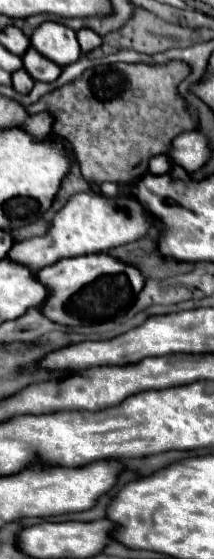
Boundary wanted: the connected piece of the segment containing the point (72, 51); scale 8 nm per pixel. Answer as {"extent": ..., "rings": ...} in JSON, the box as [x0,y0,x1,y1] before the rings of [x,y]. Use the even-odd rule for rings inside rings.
{"extent":[30,21,82,67],"rings":[[[44,21],[42,25],[38,25],[30,41],[32,41],[32,47],[36,47],[44,57],[48,57],[60,67],[66,67],[78,61],[82,55],[76,33],[70,27],[54,21]]]}

